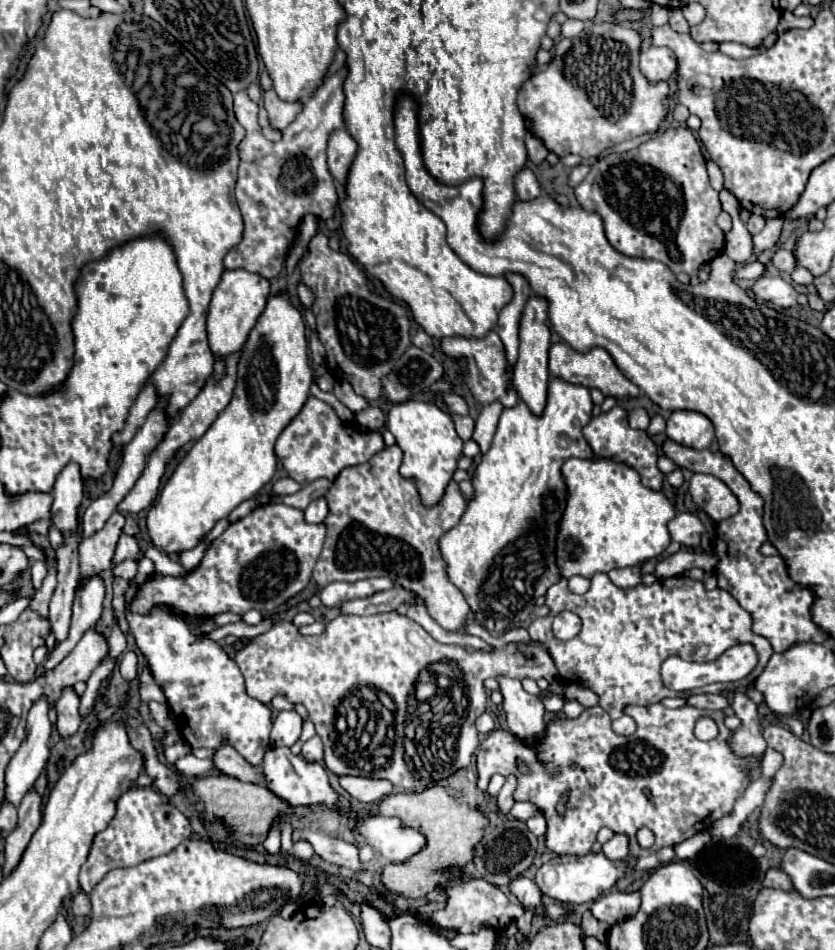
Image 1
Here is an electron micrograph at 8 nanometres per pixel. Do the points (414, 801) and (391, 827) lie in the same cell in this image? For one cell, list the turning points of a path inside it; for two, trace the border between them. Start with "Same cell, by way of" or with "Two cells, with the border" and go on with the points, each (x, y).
Two cells, with the border (371, 810), (373, 814), (398, 818), (402, 825), (417, 829), (425, 837), (424, 848), (421, 848), (417, 855), (406, 859), (404, 863), (385, 862)

